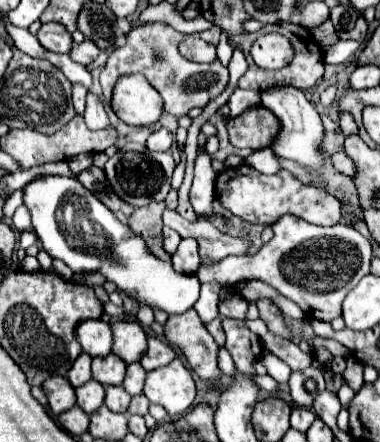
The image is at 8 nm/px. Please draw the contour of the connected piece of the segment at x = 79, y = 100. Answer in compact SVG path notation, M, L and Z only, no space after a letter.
M74 83L74 85L72 85L72 101L74 101L74 109L76 109L76 113L84 113L86 93L88 93L88 89L82 87L82 83Z

